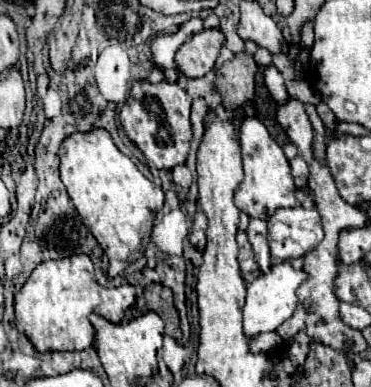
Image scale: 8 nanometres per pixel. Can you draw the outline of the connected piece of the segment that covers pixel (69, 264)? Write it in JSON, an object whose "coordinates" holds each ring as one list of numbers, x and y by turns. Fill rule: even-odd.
{"coordinates":[[74,254,70,258,62,260,46,260,34,268,34,272,28,276,22,290,16,294,16,328,28,336,28,340,34,344,38,352,54,352,54,350,86,350,94,342,94,326,90,324,88,316,92,313,104,316,106,320,118,324,124,316,124,312,136,302,136,290,134,286,125,283,118,288,102,287,94,278,94,264,86,254]]}

